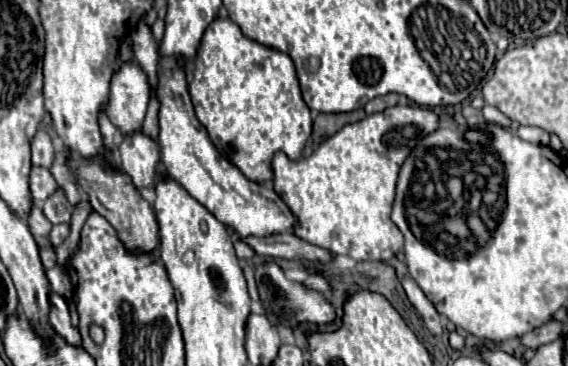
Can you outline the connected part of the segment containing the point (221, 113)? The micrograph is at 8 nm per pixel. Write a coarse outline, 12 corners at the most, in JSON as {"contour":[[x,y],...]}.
{"contour":[[230,18],[202,36],[190,96],[248,180],[312,132],[288,54]]}

